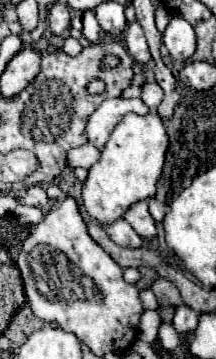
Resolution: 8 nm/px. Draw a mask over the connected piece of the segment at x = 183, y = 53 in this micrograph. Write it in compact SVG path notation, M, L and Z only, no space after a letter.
M173 16L167 30L163 32L163 44L169 48L171 58L175 62L185 62L195 52L195 30L193 30L193 26L185 18Z

